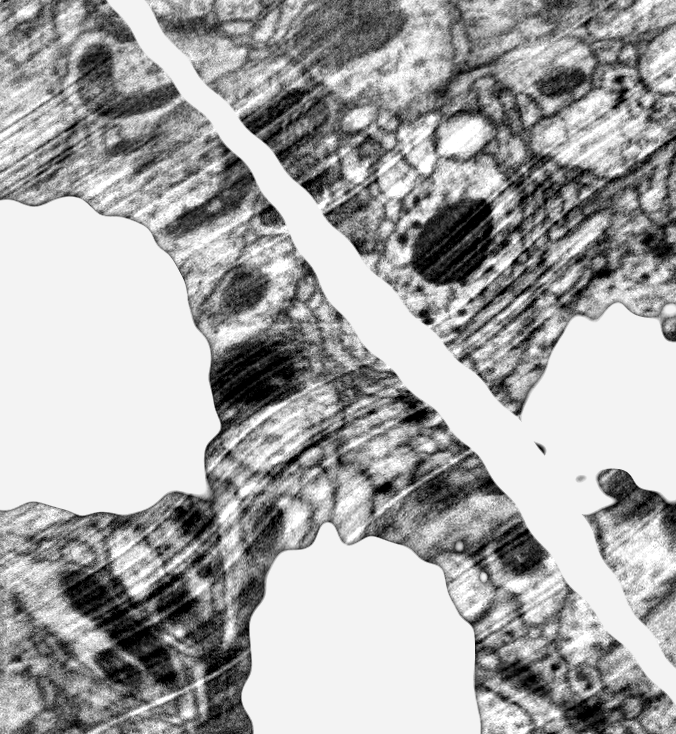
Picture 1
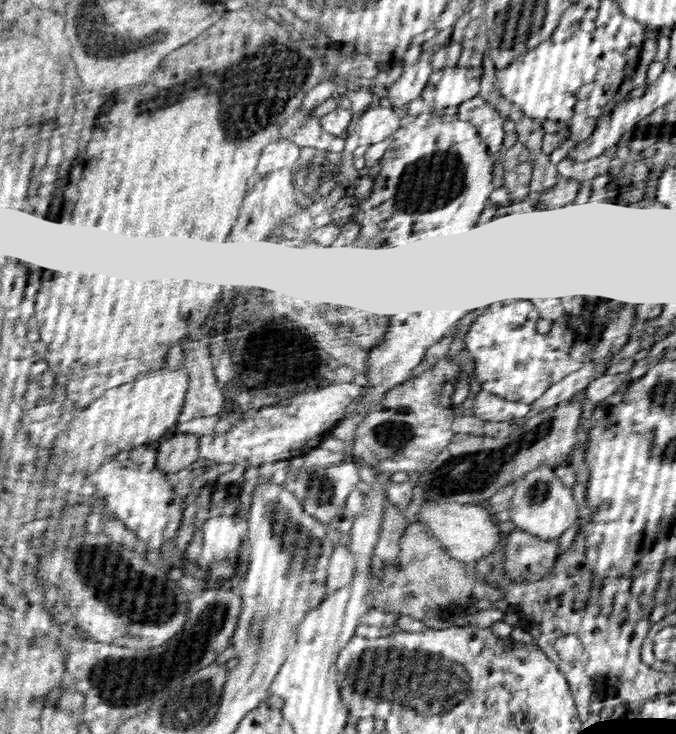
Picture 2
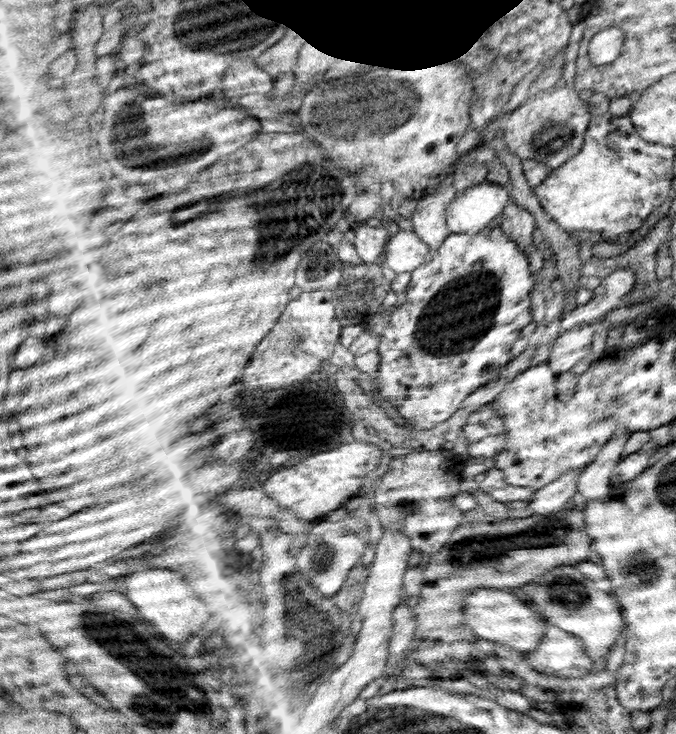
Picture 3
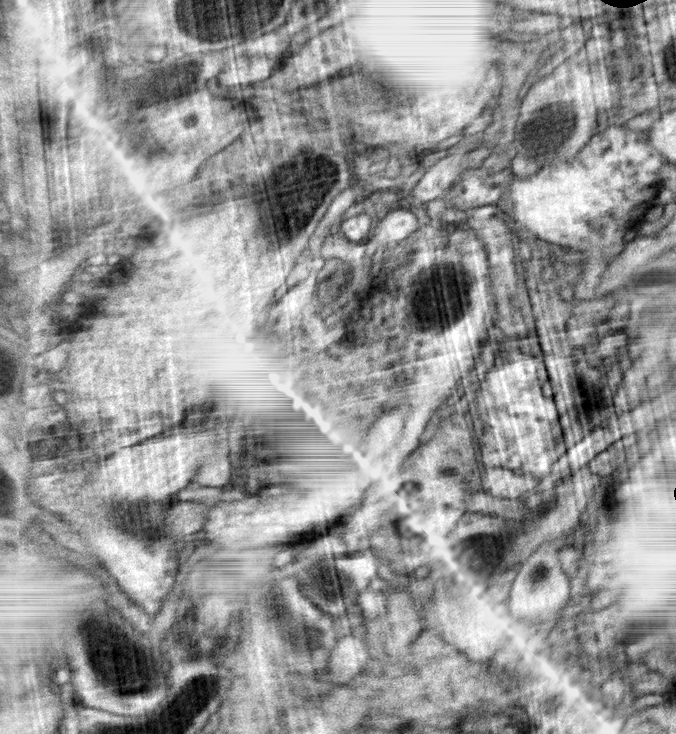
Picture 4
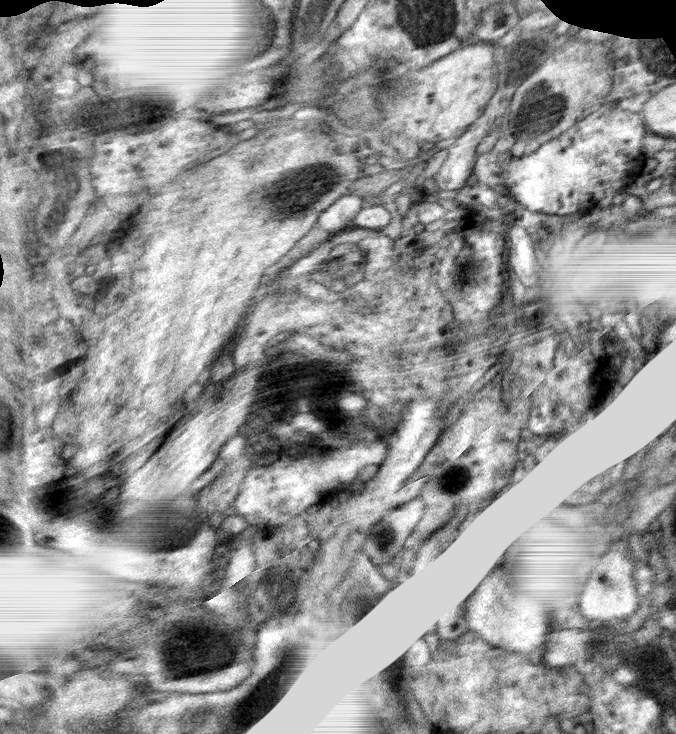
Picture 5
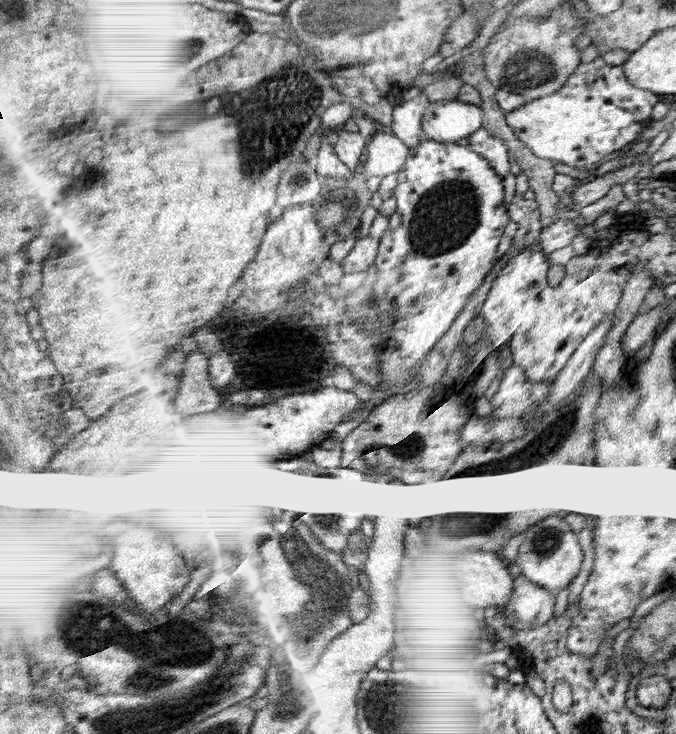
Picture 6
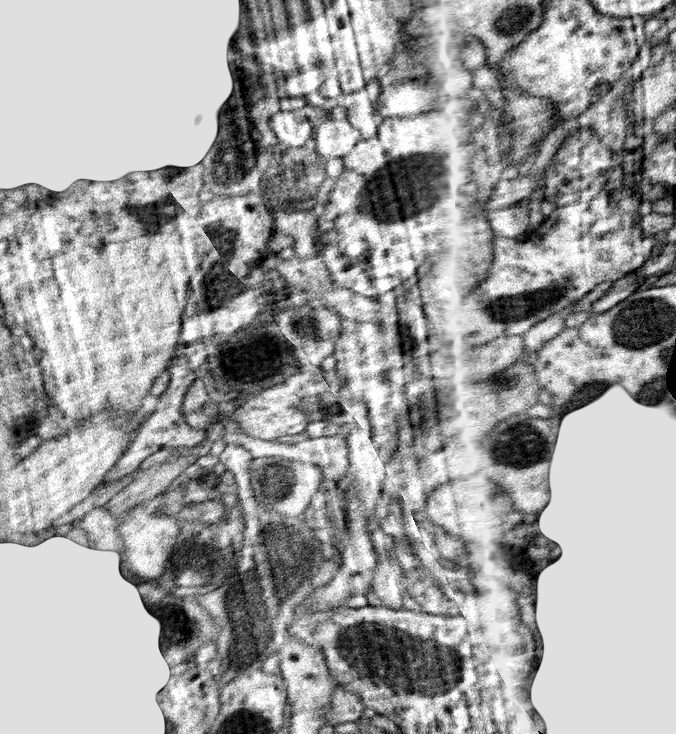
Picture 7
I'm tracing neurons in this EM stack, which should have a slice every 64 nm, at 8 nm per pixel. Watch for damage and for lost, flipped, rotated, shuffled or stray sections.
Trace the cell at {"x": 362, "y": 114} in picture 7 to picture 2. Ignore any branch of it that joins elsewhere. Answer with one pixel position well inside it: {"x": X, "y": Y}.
{"x": 409, "y": 88}

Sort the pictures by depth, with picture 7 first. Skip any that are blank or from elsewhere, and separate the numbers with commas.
7, 1, 3, 6, 2, 4, 5

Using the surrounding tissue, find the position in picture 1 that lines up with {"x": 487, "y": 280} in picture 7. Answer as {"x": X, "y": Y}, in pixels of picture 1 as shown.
{"x": 537, "y": 346}

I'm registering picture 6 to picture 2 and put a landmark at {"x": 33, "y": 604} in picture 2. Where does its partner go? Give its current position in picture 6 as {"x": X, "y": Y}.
{"x": 16, "y": 668}

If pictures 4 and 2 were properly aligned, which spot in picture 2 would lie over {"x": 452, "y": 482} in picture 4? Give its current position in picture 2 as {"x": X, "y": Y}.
{"x": 444, "y": 407}

